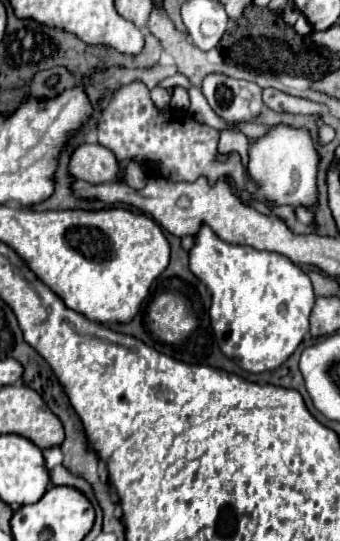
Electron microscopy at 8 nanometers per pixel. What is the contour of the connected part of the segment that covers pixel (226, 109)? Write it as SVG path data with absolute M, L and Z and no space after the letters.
M222 73L206 75L200 89L210 107L228 123L250 121L264 107L262 89L256 83L232 79Z

